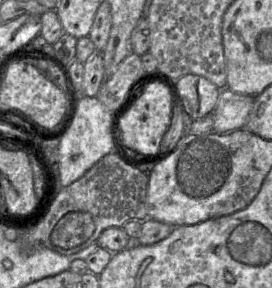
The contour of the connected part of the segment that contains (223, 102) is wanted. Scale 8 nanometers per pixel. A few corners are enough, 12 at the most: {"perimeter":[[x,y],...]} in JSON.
{"perimeter":[[221,89],[214,131],[245,128],[254,97]]}

